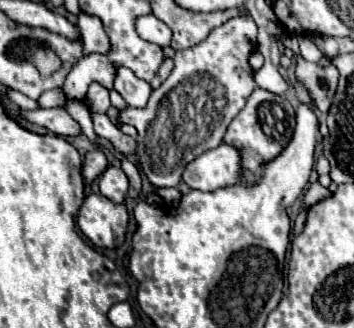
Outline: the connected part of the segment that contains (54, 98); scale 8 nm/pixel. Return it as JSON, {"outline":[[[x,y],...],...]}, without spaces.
{"outline":[[[50,89],[40,95],[38,99],[40,107],[64,107],[66,105],[66,95],[62,89]]]}

